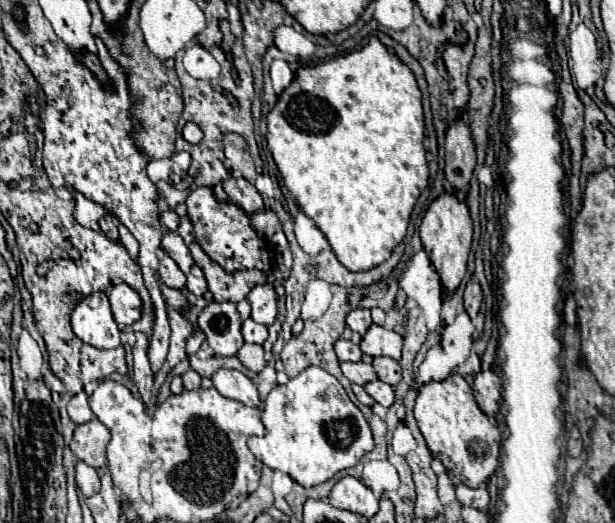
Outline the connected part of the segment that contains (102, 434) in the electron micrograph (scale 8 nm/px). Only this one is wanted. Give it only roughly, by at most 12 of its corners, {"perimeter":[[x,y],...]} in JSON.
{"perimeter":[[99,419],[77,425],[71,451],[87,465],[107,465],[109,429]]}

